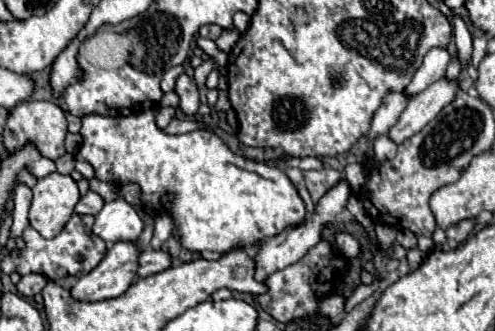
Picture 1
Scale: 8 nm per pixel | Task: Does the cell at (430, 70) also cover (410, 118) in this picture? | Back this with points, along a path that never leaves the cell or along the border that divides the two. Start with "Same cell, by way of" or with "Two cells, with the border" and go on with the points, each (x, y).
Two cells, with the border (409, 98), (418, 95), (421, 91), (427, 89), (429, 85), (441, 80), (441, 77), (445, 76)

